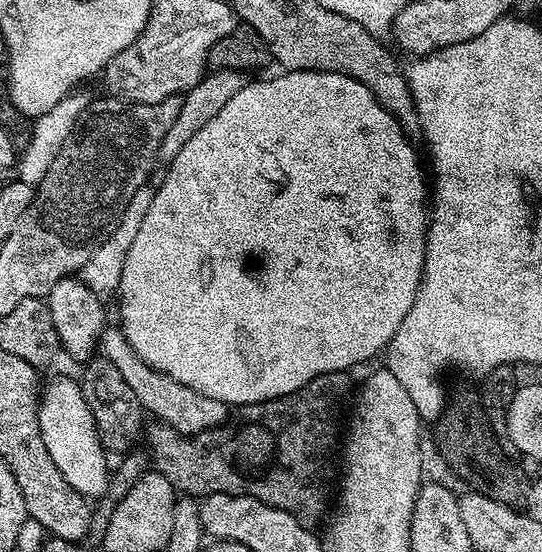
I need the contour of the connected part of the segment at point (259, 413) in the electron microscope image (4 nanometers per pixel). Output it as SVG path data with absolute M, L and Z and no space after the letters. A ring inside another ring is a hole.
M345 371L319 375L311 379L311 383L299 387L299 391L288 393L285 397L240 406L225 424L202 433L186 435L175 431L170 425L153 423L143 433L152 468L165 476L174 489L194 499L204 499L216 493L254 497L271 507L287 511L299 524L316 530L326 520L335 493L333 452L337 449L337 436L343 433L341 409L350 408L355 393L355 385L353 389L349 376Z

